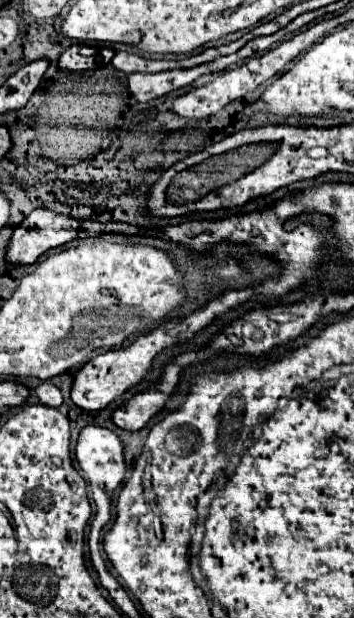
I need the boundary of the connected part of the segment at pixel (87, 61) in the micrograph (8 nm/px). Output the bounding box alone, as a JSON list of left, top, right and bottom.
[58,45,102,71]

